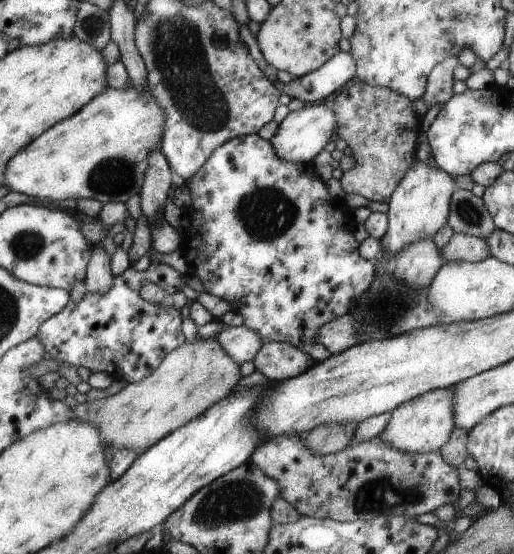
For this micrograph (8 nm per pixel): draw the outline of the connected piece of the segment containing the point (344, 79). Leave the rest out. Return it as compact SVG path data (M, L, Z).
M351 52L336 53L331 60L304 76L275 85L281 93L303 100L307 104L323 101L334 91L346 87L356 76L357 64Z

